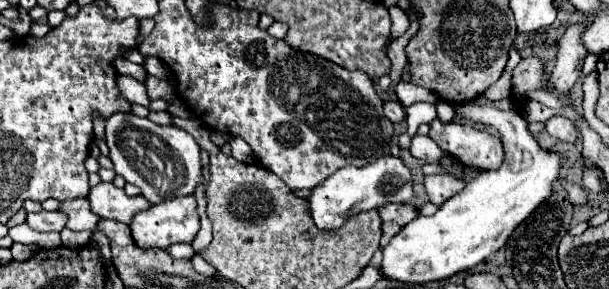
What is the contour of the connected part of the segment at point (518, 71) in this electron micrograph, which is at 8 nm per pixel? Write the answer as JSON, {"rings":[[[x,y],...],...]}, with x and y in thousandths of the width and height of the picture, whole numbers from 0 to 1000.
{"rings":[[[880,194],[857,201],[851,215],[851,228],[844,235],[844,249],[841,249],[841,339],[851,353],[851,374],[867,339],[864,325],[870,311],[897,311],[897,318],[903,318],[900,270],[903,270],[903,256],[893,235],[887,201],[880,201]]]}

